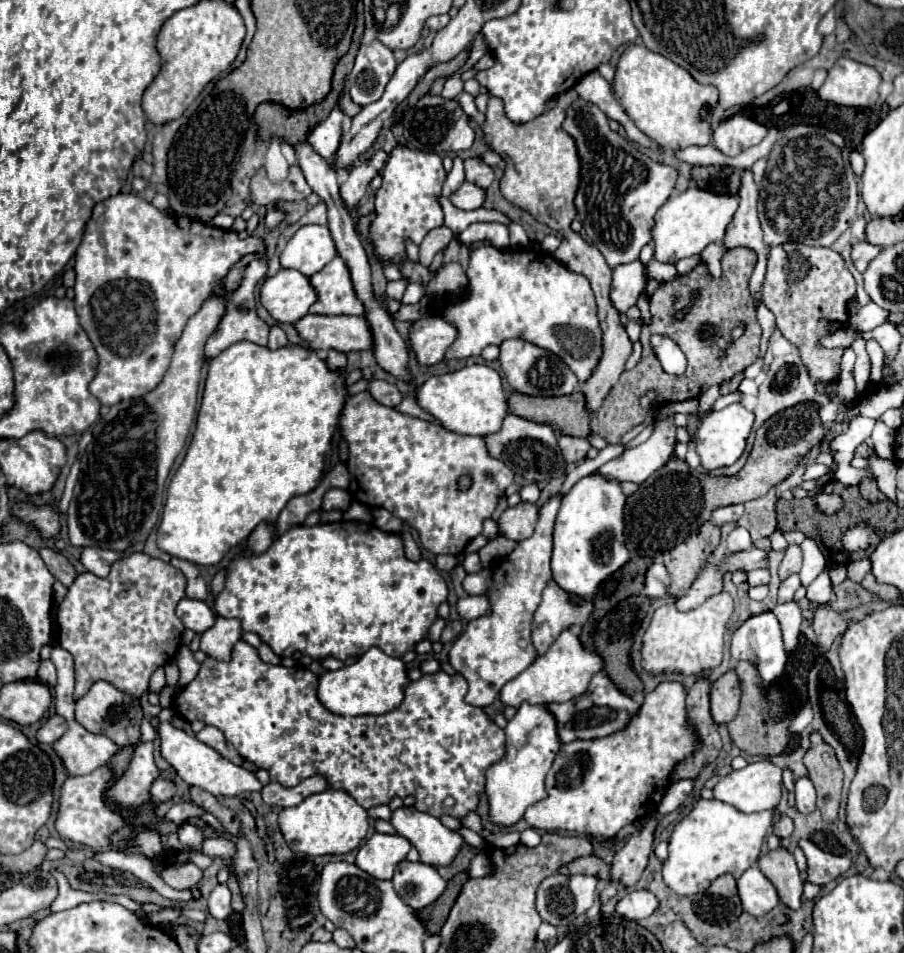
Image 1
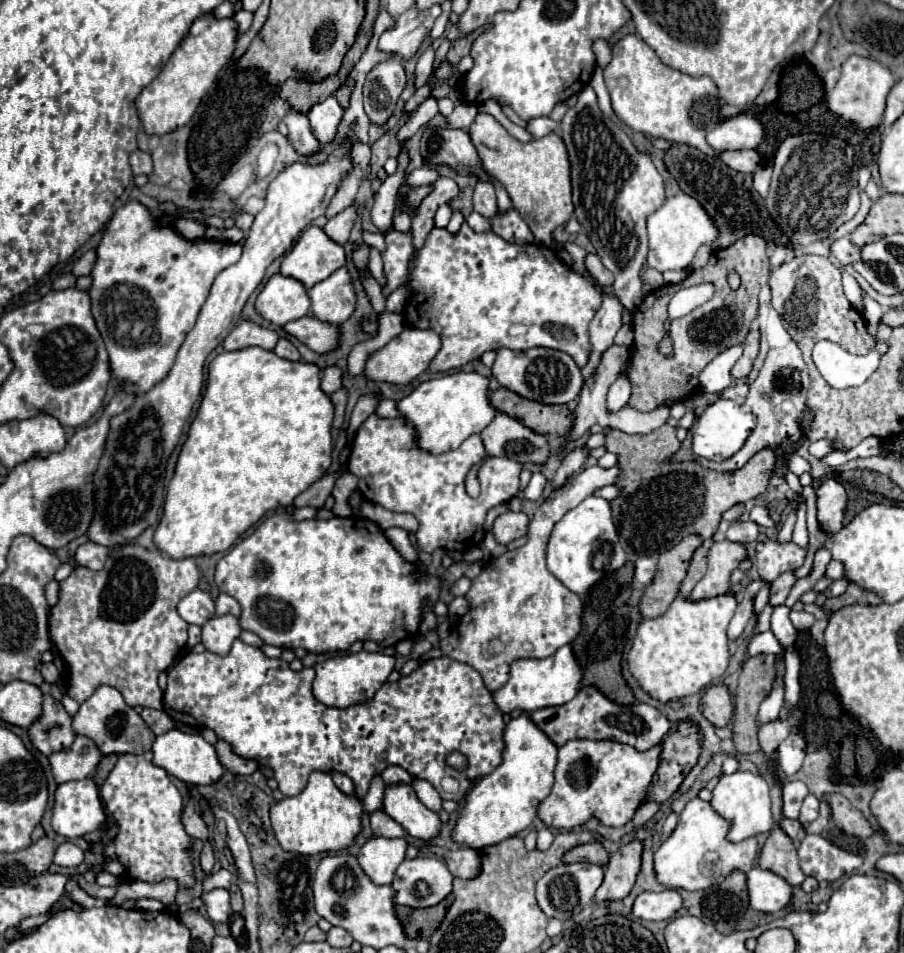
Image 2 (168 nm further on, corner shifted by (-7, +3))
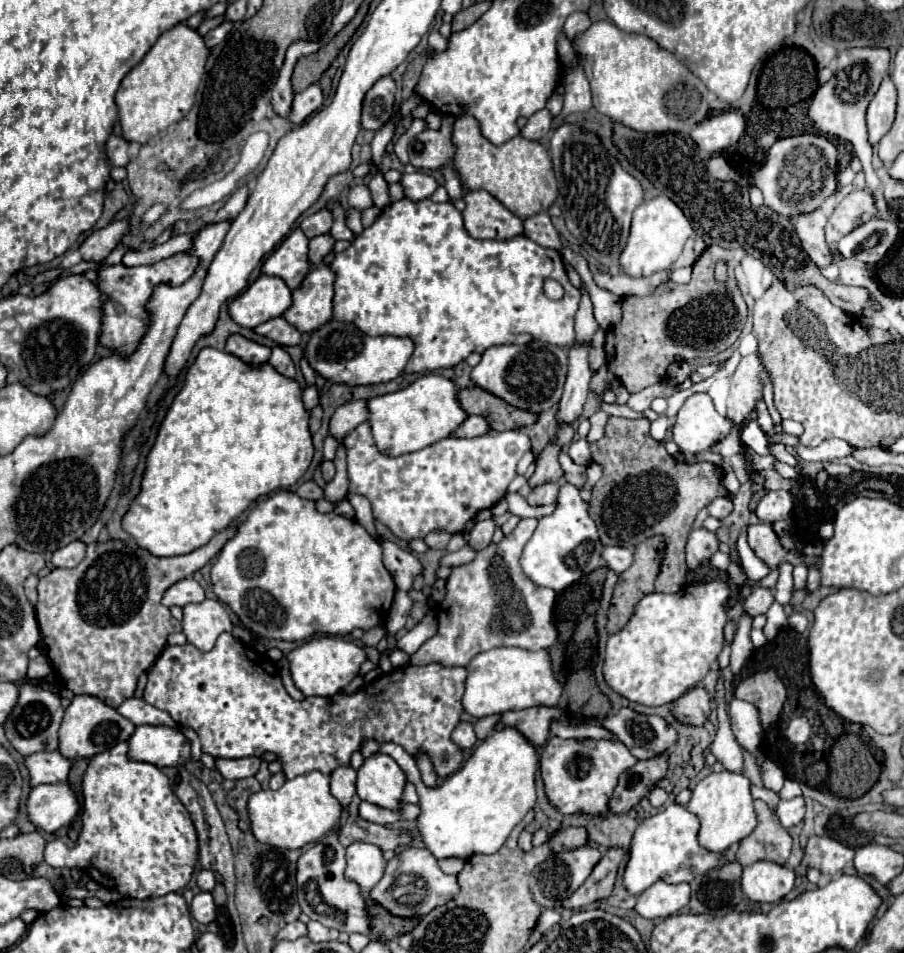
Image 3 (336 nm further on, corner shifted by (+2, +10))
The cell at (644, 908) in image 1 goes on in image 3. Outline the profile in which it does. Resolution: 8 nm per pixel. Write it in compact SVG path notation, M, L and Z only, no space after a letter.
M656 882L638 896L636 912L644 918L666 918L676 914L690 902L690 884L666 884Z

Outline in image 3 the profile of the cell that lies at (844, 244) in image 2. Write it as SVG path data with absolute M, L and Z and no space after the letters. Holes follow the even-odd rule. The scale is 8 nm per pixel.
M840 189L837 193L830 197L831 200L822 204L818 210L808 212L808 214L798 214L796 218L790 218L794 232L800 238L800 246L802 250L808 254L808 258L818 264L818 266L826 266L830 264L832 256L830 256L830 248L824 240L824 226L826 224L826 214L831 214L833 208L847 196L848 194L840 194ZM816 254L822 254L816 258Z

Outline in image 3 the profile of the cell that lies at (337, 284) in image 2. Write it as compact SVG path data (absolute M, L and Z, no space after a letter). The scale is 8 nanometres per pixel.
M320 264L306 274L296 290L292 290L292 306L282 318L302 334L312 332L332 318L332 296L334 272L330 266Z

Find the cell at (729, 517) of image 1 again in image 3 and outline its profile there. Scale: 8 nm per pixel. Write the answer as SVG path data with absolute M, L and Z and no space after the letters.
M716 498L714 502L708 504L708 514L718 520L726 518L730 512L732 512L732 502L728 498Z

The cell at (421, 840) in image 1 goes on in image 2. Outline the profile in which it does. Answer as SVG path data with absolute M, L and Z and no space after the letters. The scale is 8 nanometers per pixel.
M411 785L385 787L383 811L391 815L411 837L417 837L421 841L431 841L441 831L439 815L417 799Z

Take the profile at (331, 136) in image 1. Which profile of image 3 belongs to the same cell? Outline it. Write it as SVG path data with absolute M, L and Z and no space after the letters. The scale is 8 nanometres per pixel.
M312 84L308 86L306 90L294 94L294 100L292 100L292 110L288 114L288 120L292 124L302 124L312 112L316 112L320 106L322 106L324 98L322 98L322 90L318 84Z

